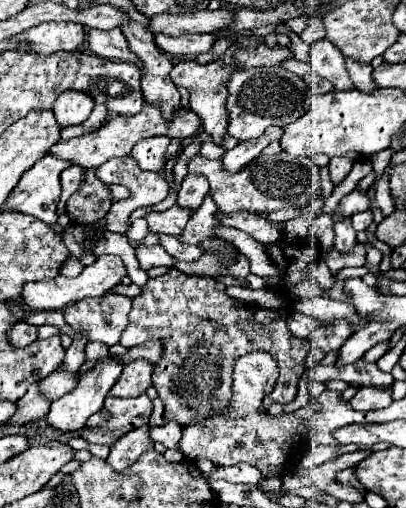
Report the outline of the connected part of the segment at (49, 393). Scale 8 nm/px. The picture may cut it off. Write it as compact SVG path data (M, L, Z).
M52 372L46 378L42 378L38 382L38 392L48 398L48 400L56 400L62 394L70 392L74 388L76 382L76 374L66 374L66 372Z

